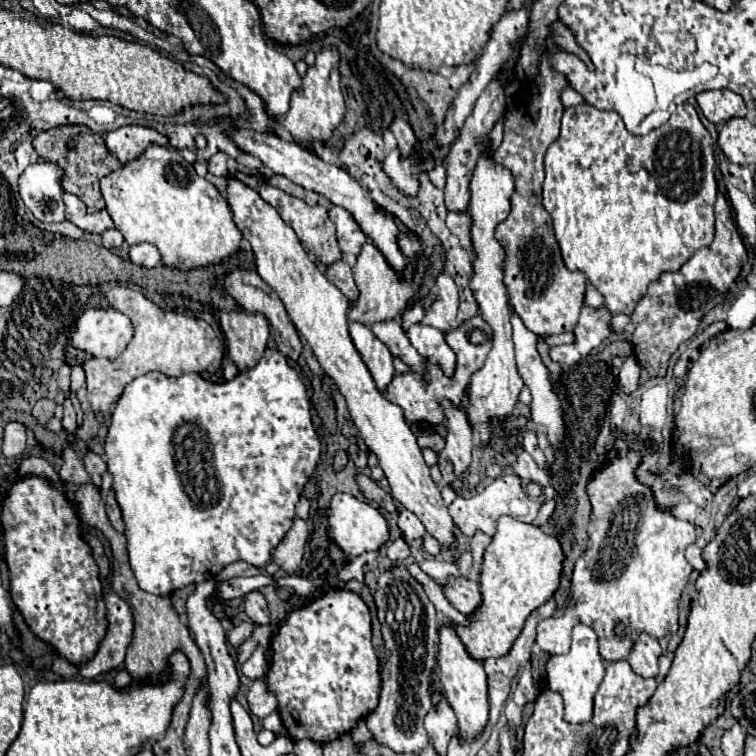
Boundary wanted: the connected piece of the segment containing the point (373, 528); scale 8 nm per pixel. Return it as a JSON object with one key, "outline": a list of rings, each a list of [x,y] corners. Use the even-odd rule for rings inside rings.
{"outline":[[[337,494],[333,496],[331,508],[329,508],[329,526],[331,526],[331,538],[335,544],[349,556],[361,556],[363,552],[379,550],[389,540],[389,528],[385,516],[373,508],[367,502],[357,500],[351,494]]]}

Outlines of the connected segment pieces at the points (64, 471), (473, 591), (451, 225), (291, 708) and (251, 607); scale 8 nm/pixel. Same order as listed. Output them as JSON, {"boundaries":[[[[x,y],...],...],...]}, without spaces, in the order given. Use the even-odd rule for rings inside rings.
{"boundaries":[[[[71,446],[65,450],[63,456],[65,456],[65,460],[63,460],[63,466],[59,470],[61,482],[67,482],[67,484],[85,484],[85,482],[91,482],[89,474],[83,468],[83,462],[77,460],[77,456],[75,456]]],[[[449,576],[441,584],[441,588],[445,598],[453,602],[453,608],[457,608],[465,616],[469,616],[481,604],[479,584],[475,580],[469,580],[463,576]]],[[[449,210],[447,212],[447,228],[461,240],[461,246],[465,250],[473,250],[473,242],[471,242],[471,226],[473,226],[473,220],[469,216],[467,210],[463,212],[453,212]]],[[[331,590],[331,592],[325,592],[323,596],[319,596],[317,600],[313,600],[309,606],[305,608],[299,608],[295,612],[291,612],[287,616],[287,620],[279,626],[279,630],[273,634],[273,640],[271,640],[271,648],[273,648],[273,658],[271,658],[271,664],[269,664],[269,670],[267,670],[267,684],[269,684],[269,690],[277,696],[279,700],[279,714],[281,714],[281,720],[283,720],[283,726],[287,728],[289,736],[293,740],[303,740],[303,738],[311,738],[315,742],[327,742],[327,740],[335,740],[337,736],[341,736],[343,732],[349,732],[359,718],[365,718],[369,716],[375,708],[377,708],[377,702],[379,702],[379,692],[381,692],[381,672],[379,672],[379,660],[377,660],[377,654],[371,646],[371,616],[369,616],[369,608],[365,606],[365,602],[353,594],[353,592],[347,592],[347,590]]],[[[249,592],[245,596],[245,614],[255,622],[255,624],[269,624],[269,610],[267,602],[259,592]]]]}

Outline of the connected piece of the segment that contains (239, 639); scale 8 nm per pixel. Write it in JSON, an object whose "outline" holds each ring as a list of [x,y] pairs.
{"outline":[[[242,622],[228,633],[228,640],[234,648],[238,648],[249,636],[254,628],[253,623]]]}

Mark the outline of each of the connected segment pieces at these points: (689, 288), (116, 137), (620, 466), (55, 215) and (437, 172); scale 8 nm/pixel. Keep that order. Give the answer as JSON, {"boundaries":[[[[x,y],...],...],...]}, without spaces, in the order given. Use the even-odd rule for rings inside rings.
{"boundaries":[[[[719,194],[715,202],[713,242],[707,248],[697,250],[677,272],[665,272],[653,280],[647,294],[631,314],[631,322],[635,326],[631,340],[633,352],[639,366],[643,366],[649,376],[665,376],[671,354],[679,348],[681,342],[689,340],[697,332],[701,318],[725,300],[747,258],[747,248],[733,222],[731,204],[723,194]]],[[[123,126],[105,136],[107,148],[113,156],[119,158],[121,164],[131,162],[133,158],[141,156],[151,144],[167,146],[169,140],[161,132],[145,126]]],[[[629,452],[627,456],[615,460],[605,470],[595,472],[587,486],[587,494],[593,508],[593,522],[589,526],[591,544],[585,554],[577,560],[571,578],[571,600],[563,616],[551,616],[537,626],[537,644],[549,654],[565,654],[571,646],[571,630],[575,624],[591,626],[599,636],[599,654],[607,662],[625,660],[637,636],[645,630],[653,638],[663,638],[677,632],[677,608],[681,592],[693,572],[691,564],[685,560],[685,548],[695,542],[695,526],[673,518],[655,506],[653,494],[647,486],[639,484],[635,478],[635,468],[641,462],[643,452]]],[[[39,160],[19,178],[19,190],[25,206],[41,222],[63,222],[65,204],[61,200],[63,170],[55,164]]],[[[433,166],[433,170],[429,170],[429,178],[431,178],[431,182],[437,186],[437,188],[445,188],[445,180],[447,180],[447,176],[445,176],[445,168],[443,166]]]]}

